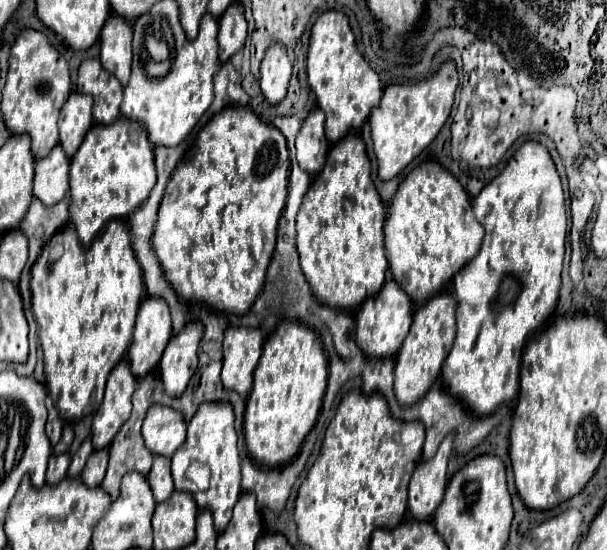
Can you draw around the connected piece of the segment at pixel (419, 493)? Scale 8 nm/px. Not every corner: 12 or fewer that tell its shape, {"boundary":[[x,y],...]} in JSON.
{"boundary":[[453,435],[409,483],[409,513],[431,521],[447,487]]}

